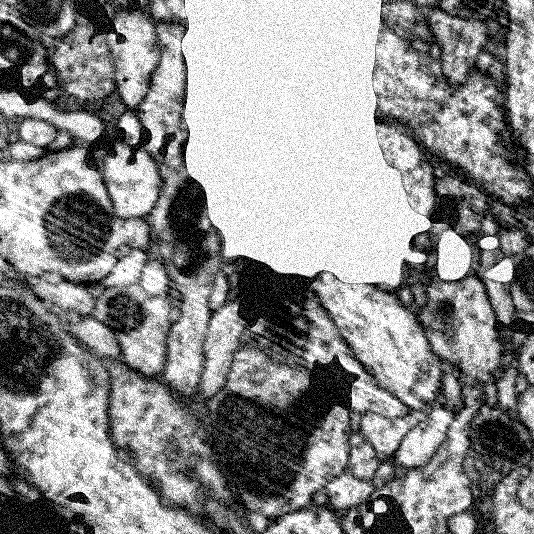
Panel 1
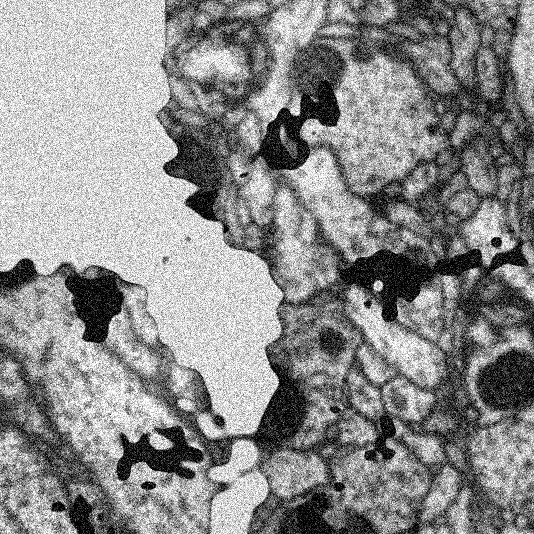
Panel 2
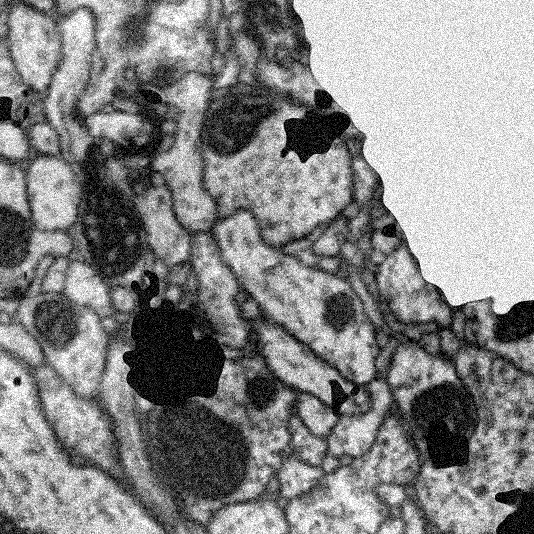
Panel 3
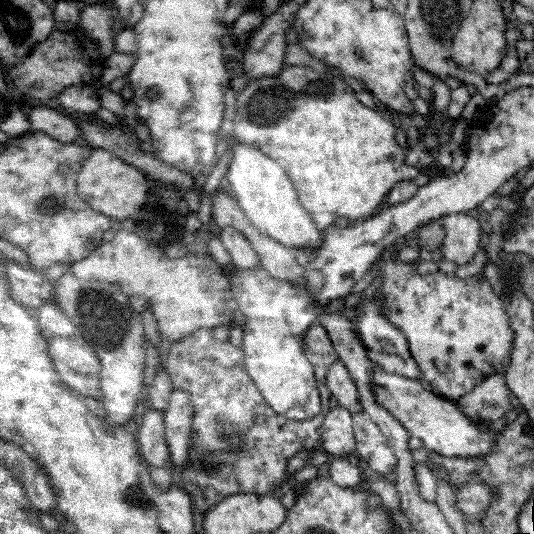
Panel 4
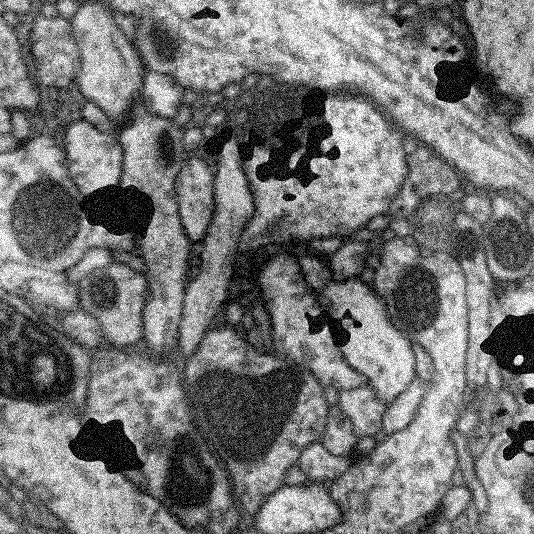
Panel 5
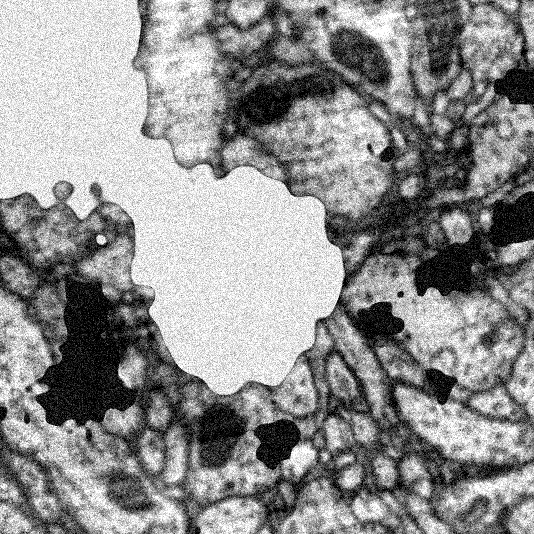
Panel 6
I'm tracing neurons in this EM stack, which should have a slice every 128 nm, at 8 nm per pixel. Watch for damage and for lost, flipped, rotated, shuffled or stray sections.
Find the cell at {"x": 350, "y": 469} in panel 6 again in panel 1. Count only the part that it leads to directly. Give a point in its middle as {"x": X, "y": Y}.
{"x": 345, "y": 492}

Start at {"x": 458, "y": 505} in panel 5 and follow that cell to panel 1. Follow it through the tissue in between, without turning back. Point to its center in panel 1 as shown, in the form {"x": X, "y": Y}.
{"x": 465, "y": 525}

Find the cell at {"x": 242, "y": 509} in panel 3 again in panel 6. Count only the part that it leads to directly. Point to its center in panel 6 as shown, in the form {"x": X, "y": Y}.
{"x": 227, "y": 524}

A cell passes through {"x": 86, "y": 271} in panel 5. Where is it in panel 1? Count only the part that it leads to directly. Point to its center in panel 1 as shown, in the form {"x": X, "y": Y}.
{"x": 128, "y": 270}

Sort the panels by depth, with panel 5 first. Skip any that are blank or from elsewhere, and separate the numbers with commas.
5, 1, 3, 2, 4, 6

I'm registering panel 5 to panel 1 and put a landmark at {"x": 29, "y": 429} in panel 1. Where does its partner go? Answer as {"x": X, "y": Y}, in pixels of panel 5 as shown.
{"x": 7, "y": 418}

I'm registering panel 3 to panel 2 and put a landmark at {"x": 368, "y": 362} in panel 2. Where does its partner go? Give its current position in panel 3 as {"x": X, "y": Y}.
{"x": 305, "y": 409}

